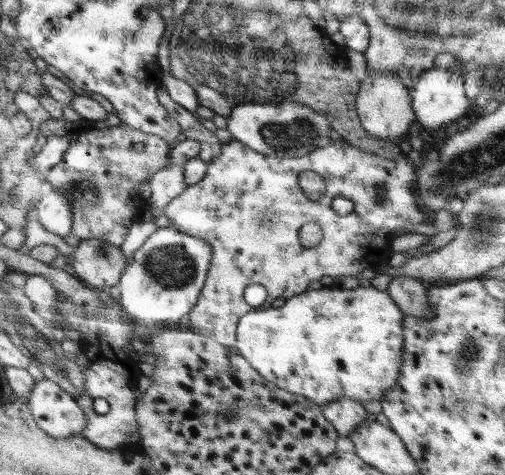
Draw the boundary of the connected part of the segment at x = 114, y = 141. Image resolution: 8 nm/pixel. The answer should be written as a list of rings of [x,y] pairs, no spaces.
[[[128,124],[119,126],[99,125],[90,127],[87,132],[71,140],[69,148],[58,162],[44,174],[44,181],[62,193],[70,202],[72,209],[72,228],[70,234],[81,240],[100,239],[120,248],[132,224],[142,221],[142,213],[149,208],[147,201],[138,192],[142,182],[149,182],[156,172],[166,167],[172,145],[154,134],[134,129]]]

